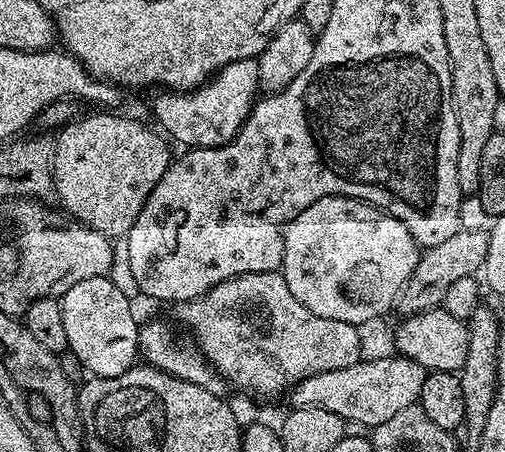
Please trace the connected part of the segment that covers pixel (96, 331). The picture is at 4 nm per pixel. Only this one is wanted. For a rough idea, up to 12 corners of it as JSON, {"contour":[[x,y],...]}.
{"contour":[[109,275],[60,297],[68,350],[91,377],[140,356],[140,320]]}

